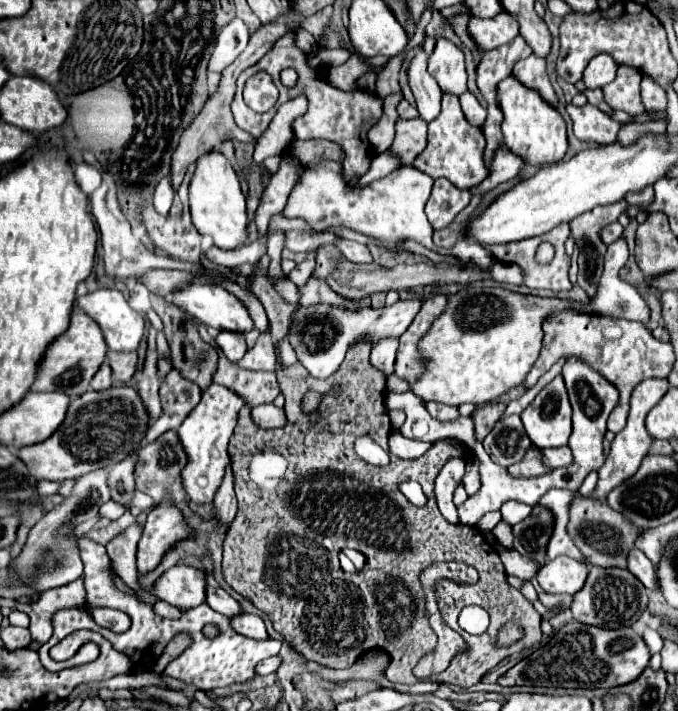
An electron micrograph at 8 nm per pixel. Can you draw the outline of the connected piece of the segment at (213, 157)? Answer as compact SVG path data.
M210 150L196 160L196 172L190 182L190 212L198 232L212 236L214 246L222 250L244 246L248 234L246 198L242 194L236 170L220 150Z

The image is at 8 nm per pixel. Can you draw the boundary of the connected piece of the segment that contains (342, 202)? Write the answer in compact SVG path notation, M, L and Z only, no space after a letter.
M340 162L308 164L288 198L284 214L288 218L300 216L308 220L314 230L326 230L328 226L352 228L364 236L380 240L392 254L398 254L398 244L408 240L432 248L434 228L424 214L432 184L434 180L428 174L412 166L400 166L388 176L374 180L366 188L356 188L340 178Z

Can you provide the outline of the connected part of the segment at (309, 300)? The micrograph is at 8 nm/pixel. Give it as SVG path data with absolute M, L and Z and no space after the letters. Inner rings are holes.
M310 276L304 288L300 288L300 304L302 306L314 306L318 302L326 302L330 306L346 306L346 310L358 310L360 306L370 306L370 296L362 298L362 302L348 302L348 298L342 298L330 290L330 286L324 280L318 280Z

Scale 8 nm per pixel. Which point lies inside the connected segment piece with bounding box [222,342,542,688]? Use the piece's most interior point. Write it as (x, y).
(303, 494)

